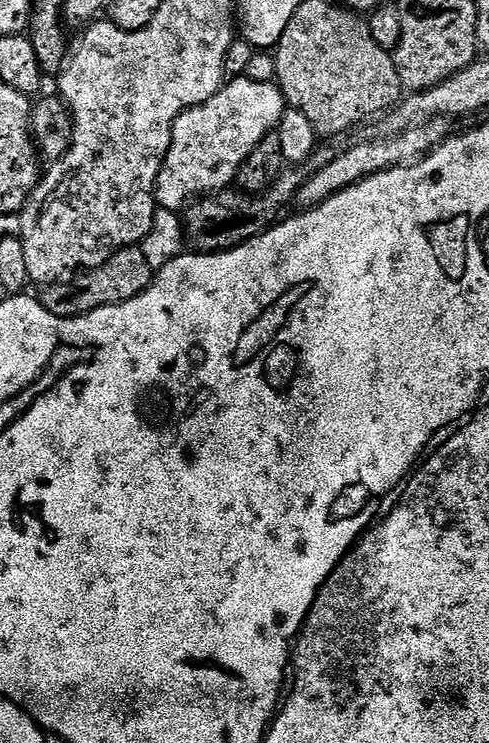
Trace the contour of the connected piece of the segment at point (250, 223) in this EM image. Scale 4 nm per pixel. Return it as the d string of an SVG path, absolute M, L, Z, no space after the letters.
M299 171L281 172L280 177L259 198L242 198L239 191L221 190L189 203L182 212L187 247L196 254L229 252L231 248L236 248L239 244L262 235L267 228L271 228L281 219L280 211L288 203L291 205L295 201L296 194L305 181L305 177L299 176L296 172Z

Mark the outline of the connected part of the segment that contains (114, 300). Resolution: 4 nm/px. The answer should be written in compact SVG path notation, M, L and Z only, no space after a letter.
M133 246L118 250L105 264L85 271L67 282L61 282L43 289L42 303L46 310L56 316L82 316L85 312L93 312L102 306L118 306L122 302L130 302L130 298L138 298L152 285L154 269L146 262L143 247Z

